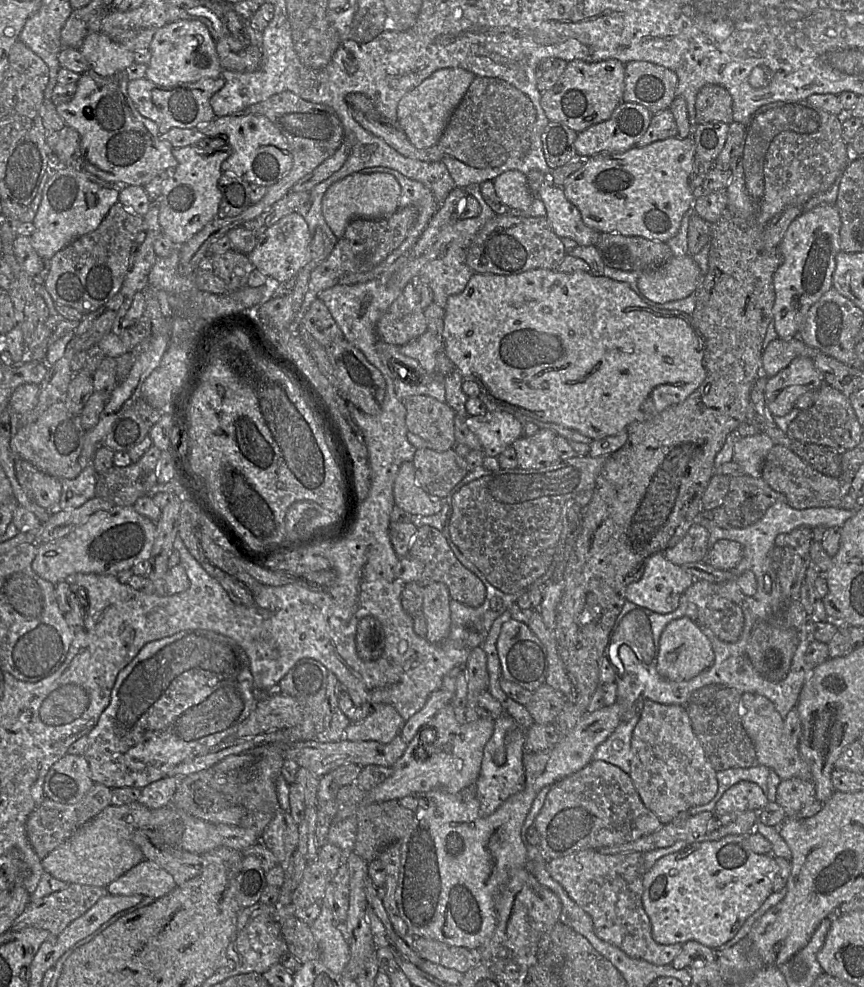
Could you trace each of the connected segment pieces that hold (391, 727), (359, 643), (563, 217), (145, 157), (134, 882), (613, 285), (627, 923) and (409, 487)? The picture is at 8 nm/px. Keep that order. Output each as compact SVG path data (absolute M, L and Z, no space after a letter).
M380 703L371 706L371 711L366 718L350 722L345 729L343 739L370 740L386 744L401 733L405 720L392 705Z
M366 616L358 622L355 645L359 658L363 661L378 659L383 652L384 643L384 633L377 619Z
M547 178L536 197L544 203L546 218L558 237L573 239L579 246L596 244L600 233L584 224L580 211L566 198L562 187Z
M102 32L88 35L81 47L81 54L88 62L88 69L77 81L77 90L73 98L56 106L57 113L66 126L75 129L80 136L80 163L78 169L84 169L98 178L125 186L144 187L154 177L165 170L177 167L172 145L160 139L157 124L143 117L136 109L128 94L128 68L135 62L134 52L112 41Z
M147 859L133 866L107 885L111 895L143 895L154 899L165 896L176 887L165 869Z
M538 268L510 275L474 273L460 294L448 297L442 337L446 355L460 371L464 380L476 382L481 393L488 395L499 410L508 411L516 417L524 415L541 422L556 423L594 440L614 436L633 421L654 418L663 410L684 401L706 378L703 365L705 340L695 325L692 314L653 308L626 282L594 276L590 272L564 273Z
M596 849L582 850L547 863L550 876L593 921L595 934L628 956L655 965L669 965L681 952L681 944L664 945L652 937L651 923L642 905L643 854L605 855Z
M413 461L401 464L393 491L395 505L413 517L437 514L446 503L446 498L432 498L417 484Z

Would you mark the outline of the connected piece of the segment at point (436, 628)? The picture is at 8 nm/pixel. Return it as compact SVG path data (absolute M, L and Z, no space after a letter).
M433 582L423 586L422 612L427 624L425 638L433 644L439 644L450 633L451 597L447 586L442 582Z

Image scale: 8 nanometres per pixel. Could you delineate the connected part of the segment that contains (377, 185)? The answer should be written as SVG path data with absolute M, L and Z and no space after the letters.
M354 173L333 183L327 189L322 198L322 214L332 233L339 239L353 219L382 219L395 213L399 209L400 193L398 181L390 174Z

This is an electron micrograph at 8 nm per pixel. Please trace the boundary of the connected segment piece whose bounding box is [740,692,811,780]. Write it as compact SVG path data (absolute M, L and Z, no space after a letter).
M749 692L741 695L740 702L741 723L753 743L758 764L776 772L781 780L811 779L809 767L801 757L798 745L795 745L785 734L785 719L778 713L774 704L764 696Z

